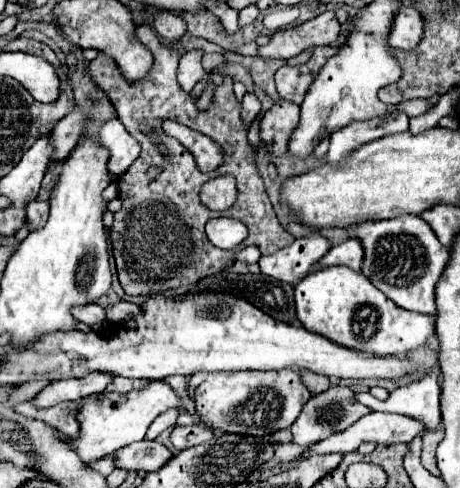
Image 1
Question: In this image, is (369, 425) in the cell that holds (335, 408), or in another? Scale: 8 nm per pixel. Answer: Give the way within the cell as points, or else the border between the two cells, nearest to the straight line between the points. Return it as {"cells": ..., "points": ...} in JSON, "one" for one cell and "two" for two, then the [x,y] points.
{"cells":"two","points":[[301,449],[328,439],[331,435],[346,431],[359,419],[372,412]]}

